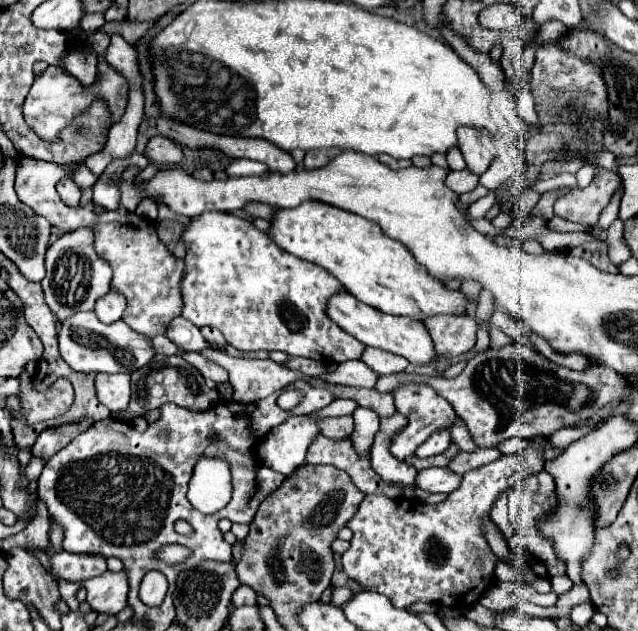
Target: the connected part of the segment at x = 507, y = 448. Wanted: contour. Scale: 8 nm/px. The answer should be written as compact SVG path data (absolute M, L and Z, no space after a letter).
M510 439L510 441L502 441L502 445L498 447L502 455L514 455L514 453L522 453L526 449L528 441L522 439Z

